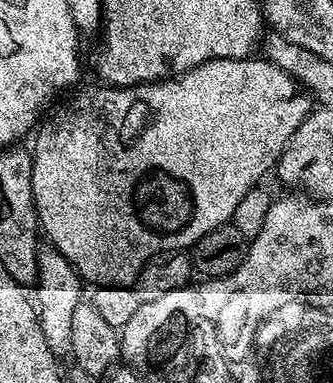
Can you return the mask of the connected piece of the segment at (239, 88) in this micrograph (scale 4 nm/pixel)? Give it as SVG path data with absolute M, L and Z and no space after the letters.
M251 57L249 59L213 59L207 63L201 63L191 69L191 71L183 71L177 77L169 79L160 79L152 83L137 83L133 87L111 87L109 85L97 85L91 91L82 91L75 97L71 103L66 103L50 120L47 118L45 122L37 128L36 136L38 140L32 146L32 154L34 156L34 168L32 169L32 193L34 194L34 208L41 214L38 217L38 226L43 236L50 235L48 239L49 246L54 247L57 251L68 260L78 270L79 275L87 284L97 285L99 287L125 287L133 284L137 280L138 272L155 257L161 257L167 253L178 253L183 249L193 248L194 244L200 241L200 237L204 237L208 233L212 233L212 229L222 227L224 224L231 222L238 211L238 206L246 199L246 194L265 177L266 174L273 172L278 166L278 159L284 153L284 149L290 144L290 139L296 133L296 129L300 129L300 125L306 120L307 115L312 110L311 92L303 89L300 84L292 78L288 72L285 72L281 65L277 62L269 63L266 59L258 59L259 57Z

